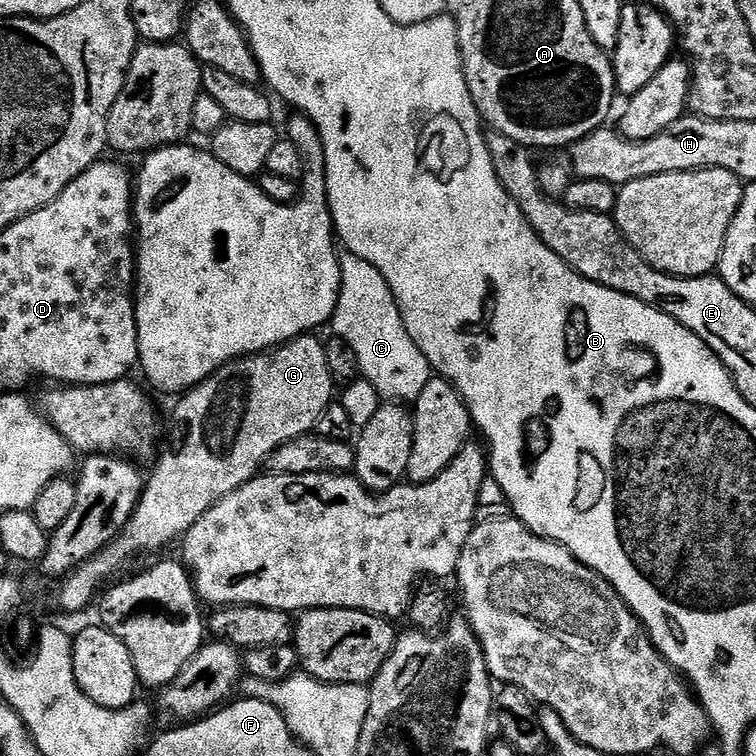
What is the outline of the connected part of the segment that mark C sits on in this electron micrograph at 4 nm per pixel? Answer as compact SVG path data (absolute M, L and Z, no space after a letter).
M344 250L339 253L340 258L340 293L338 294L338 306L330 321L331 331L341 336L354 350L358 358L360 376L378 390L381 401L384 402L415 402L418 394L426 390L426 382L434 378L430 362L426 362L426 354L418 350L414 338L410 338L410 330L402 322L402 314L398 310L398 302L382 274L370 266L370 262L362 262L354 253Z

